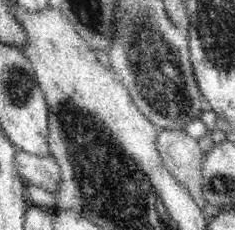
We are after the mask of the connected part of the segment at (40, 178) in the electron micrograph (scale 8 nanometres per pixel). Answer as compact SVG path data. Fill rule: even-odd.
M17 149L16 160L20 176L25 177L28 183L42 187L52 194L61 189L61 168L51 151L47 155L39 155L29 153L29 150Z

